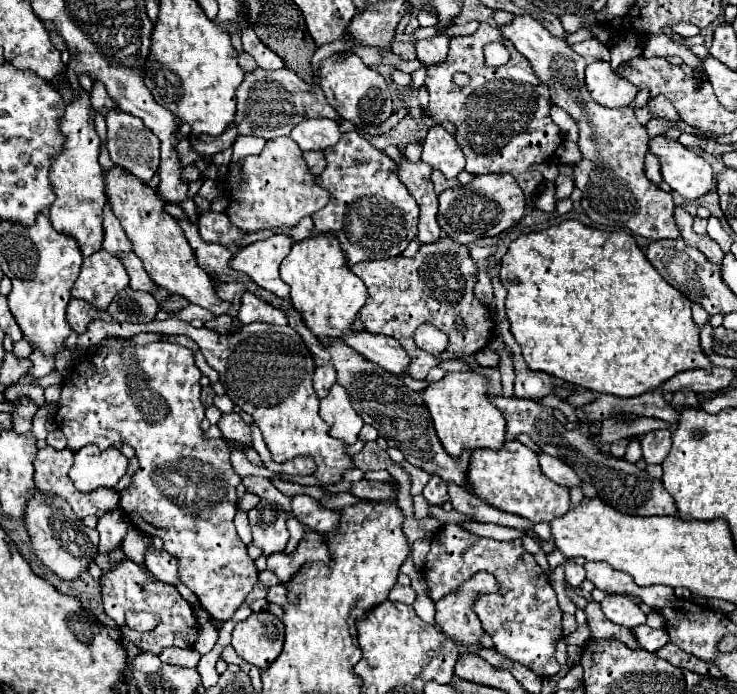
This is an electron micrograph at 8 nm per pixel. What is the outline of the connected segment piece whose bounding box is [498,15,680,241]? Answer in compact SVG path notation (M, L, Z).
M514 15L508 25L498 25L498 31L530 61L538 79L548 85L552 103L564 107L580 123L578 147L584 155L584 161L574 167L574 183L584 193L582 207L586 209L588 217L596 223L612 229L632 231L652 241L678 239L680 231L672 217L672 195L662 191L646 177L644 157L648 153L648 133L646 127L634 119L634 109L606 109L596 105L584 85L586 61L574 53L566 41L552 37L530 15Z

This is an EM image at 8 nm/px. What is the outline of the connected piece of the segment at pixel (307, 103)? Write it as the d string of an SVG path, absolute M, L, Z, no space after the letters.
M256 67L248 71L240 89L236 91L238 111L236 111L236 125L240 125L240 135L256 135L264 139L274 139L282 135L290 135L290 131L310 117L328 117L334 121L342 121L338 113L328 105L322 89L314 83L302 81L294 71L288 67L268 71Z

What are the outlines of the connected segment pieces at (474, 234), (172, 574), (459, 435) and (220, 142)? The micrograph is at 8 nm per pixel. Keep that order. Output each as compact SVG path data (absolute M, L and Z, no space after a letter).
M508 173L474 177L472 183L468 185L442 191L438 199L440 199L440 211L438 211L440 229L450 239L462 245L468 245L480 237L494 237L514 227L524 217L526 209L522 189L516 185L514 177L508 177Z
M150 547L144 557L144 565L164 583L168 585L178 585L180 583L180 561L172 557L164 549Z
M468 369L460 373L446 373L444 379L430 383L422 391L422 399L432 415L438 439L442 441L444 449L452 457L458 457L464 449L472 451L482 447L482 449L498 451L504 445L506 421L502 413L490 403L488 387L490 387L490 381L484 375Z
M230 125L222 135L192 139L192 149L198 151L198 153L202 153L202 155L214 155L218 151L228 149L234 143L236 135L238 135L238 127L236 125Z

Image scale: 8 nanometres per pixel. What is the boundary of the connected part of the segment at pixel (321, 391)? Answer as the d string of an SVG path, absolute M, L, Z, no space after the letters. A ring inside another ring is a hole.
M332 365L316 367L314 371L314 391L322 399L328 395L328 389L336 383L336 369Z

